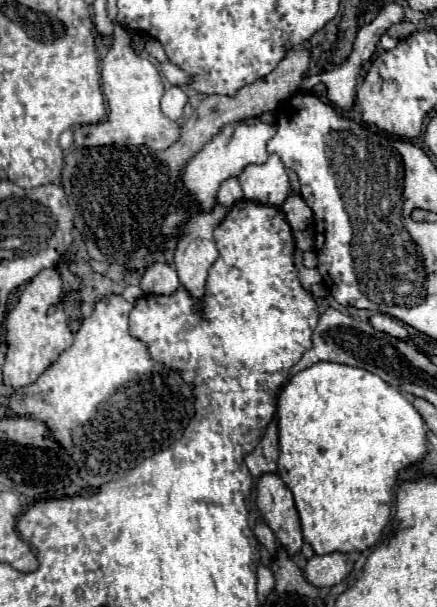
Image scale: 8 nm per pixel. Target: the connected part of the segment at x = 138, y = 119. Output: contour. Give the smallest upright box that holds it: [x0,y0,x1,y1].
[74,24,180,150]

